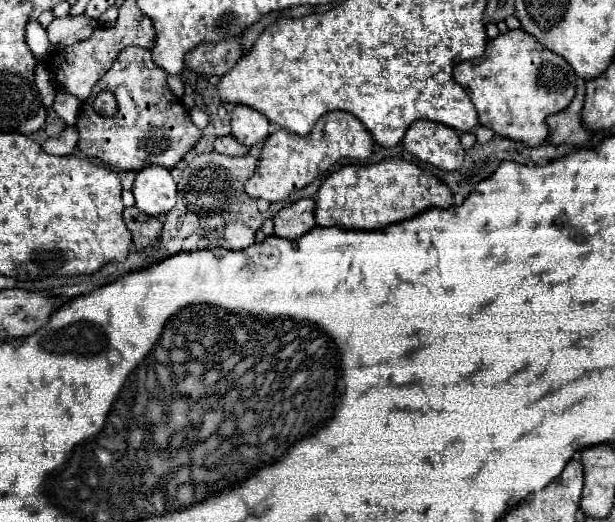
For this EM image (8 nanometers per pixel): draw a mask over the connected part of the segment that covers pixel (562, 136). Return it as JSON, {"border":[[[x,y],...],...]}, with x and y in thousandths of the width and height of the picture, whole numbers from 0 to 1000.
{"border":[[[941,159],[938,182],[928,193],[928,201],[919,213],[889,224],[889,239],[896,247],[893,274],[899,274],[899,278],[948,278],[964,262],[964,251],[958,251],[945,232],[948,190],[951,190],[951,167],[948,167],[948,159]]]}

